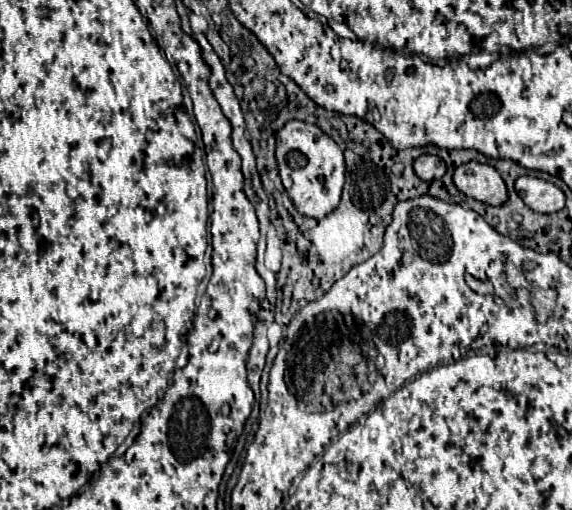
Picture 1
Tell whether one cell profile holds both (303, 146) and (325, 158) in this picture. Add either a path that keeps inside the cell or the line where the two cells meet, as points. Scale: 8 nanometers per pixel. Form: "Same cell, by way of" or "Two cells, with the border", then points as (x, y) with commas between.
Same cell, by way of (325, 156)

